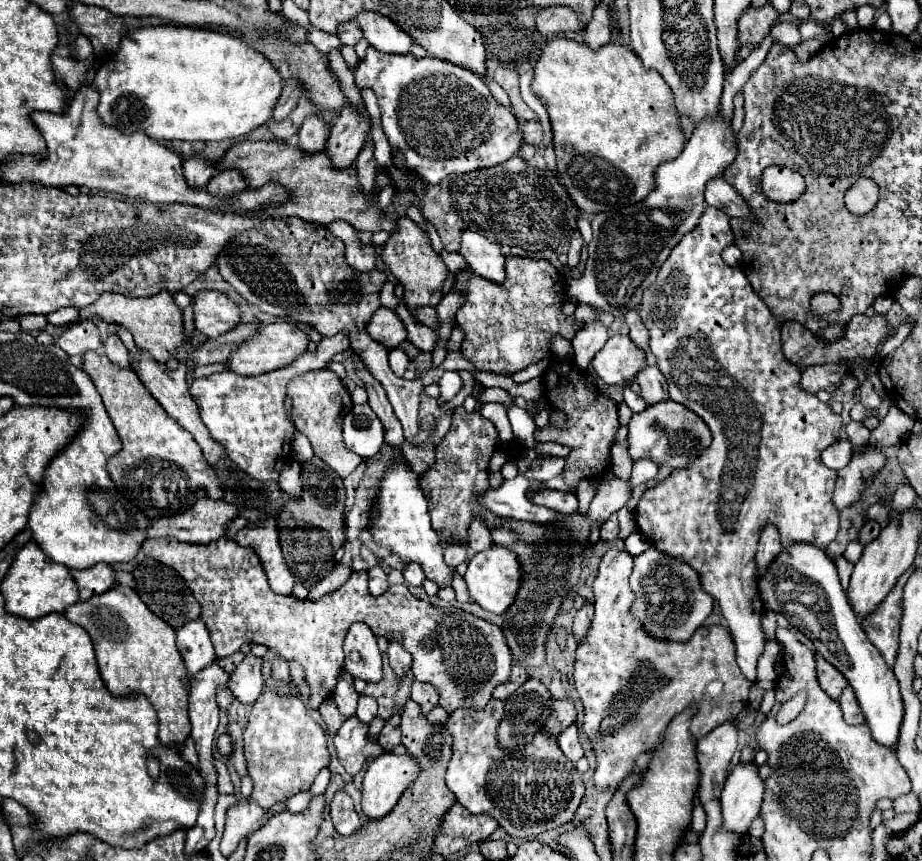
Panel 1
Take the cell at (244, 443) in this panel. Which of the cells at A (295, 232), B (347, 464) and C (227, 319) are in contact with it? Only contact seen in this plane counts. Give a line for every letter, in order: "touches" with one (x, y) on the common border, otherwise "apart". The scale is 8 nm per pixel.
A: touches (340, 333)
B: touches (302, 374)
C: apart

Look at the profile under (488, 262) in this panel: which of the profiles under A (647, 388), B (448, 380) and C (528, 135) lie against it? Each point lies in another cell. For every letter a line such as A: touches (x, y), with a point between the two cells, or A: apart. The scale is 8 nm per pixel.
A: apart
B: apart
C: apart

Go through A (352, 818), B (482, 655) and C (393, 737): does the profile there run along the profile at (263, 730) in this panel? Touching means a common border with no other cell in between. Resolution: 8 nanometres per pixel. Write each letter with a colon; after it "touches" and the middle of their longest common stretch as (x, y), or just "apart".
A: apart
B: touches (279, 654)
C: apart

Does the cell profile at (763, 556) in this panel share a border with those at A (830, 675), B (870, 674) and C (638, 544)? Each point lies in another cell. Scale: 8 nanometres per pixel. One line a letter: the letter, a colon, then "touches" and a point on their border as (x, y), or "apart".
A: apart
B: touches (769, 563)
C: apart

